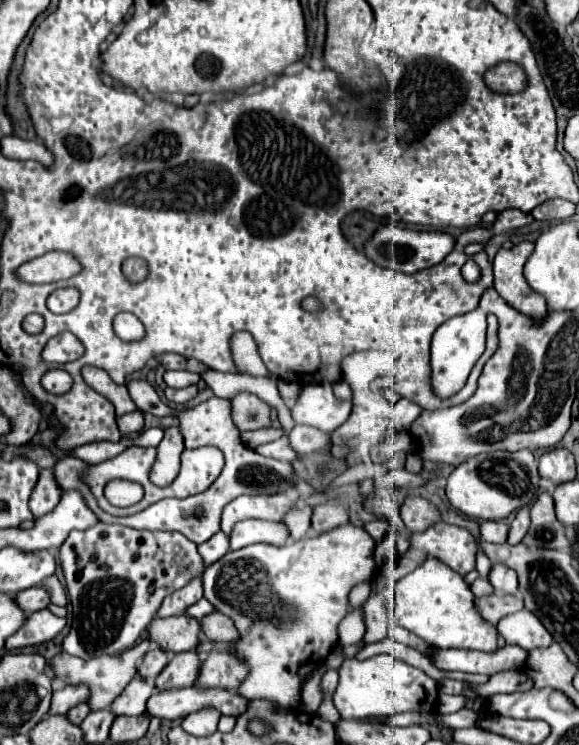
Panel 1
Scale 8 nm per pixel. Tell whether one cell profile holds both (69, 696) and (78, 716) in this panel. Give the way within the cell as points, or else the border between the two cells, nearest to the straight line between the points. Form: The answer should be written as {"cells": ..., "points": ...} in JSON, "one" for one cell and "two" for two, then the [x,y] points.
{"cells":"two","points":[[67,714],[73,707],[75,707],[75,705],[78,705],[82,702],[88,702]]}

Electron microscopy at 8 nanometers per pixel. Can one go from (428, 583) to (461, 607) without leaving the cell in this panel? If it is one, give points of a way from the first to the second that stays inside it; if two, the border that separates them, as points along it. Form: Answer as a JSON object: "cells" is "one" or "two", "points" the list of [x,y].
{"cells":"one","points":[[446,586]]}

